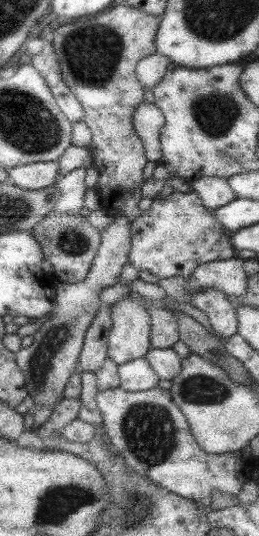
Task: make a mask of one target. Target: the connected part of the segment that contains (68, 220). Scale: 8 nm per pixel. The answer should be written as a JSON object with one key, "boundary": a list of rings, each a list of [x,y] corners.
{"boundary":[[[56,211],[49,212],[31,233],[42,245],[45,259],[52,264],[59,281],[73,285],[86,279],[101,245],[101,232],[87,221],[85,213],[71,215]]]}

